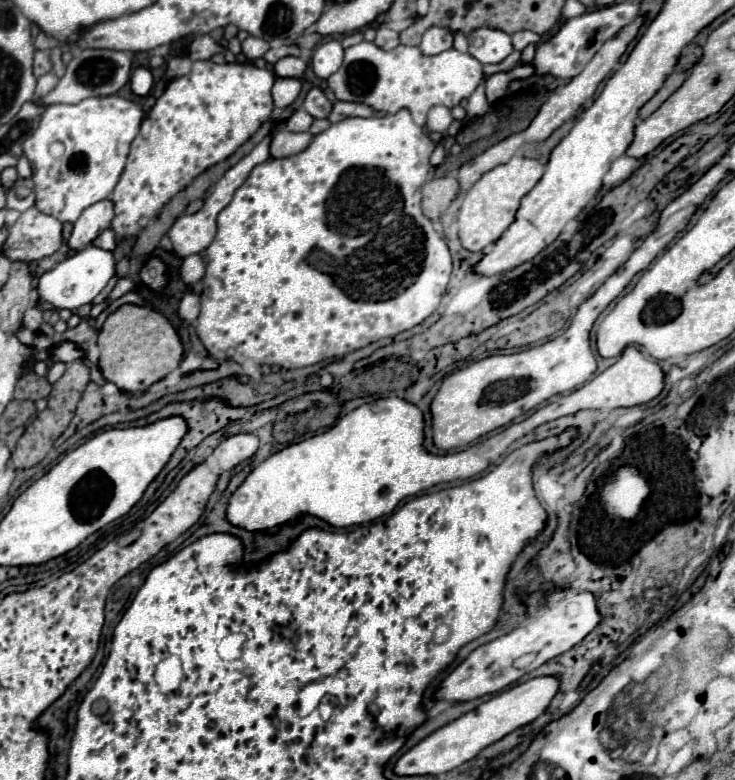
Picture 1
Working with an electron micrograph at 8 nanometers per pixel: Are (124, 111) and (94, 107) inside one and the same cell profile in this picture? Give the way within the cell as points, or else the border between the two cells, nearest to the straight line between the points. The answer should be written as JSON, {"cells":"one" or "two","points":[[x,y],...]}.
{"cells":"one","points":[[122,115]]}

